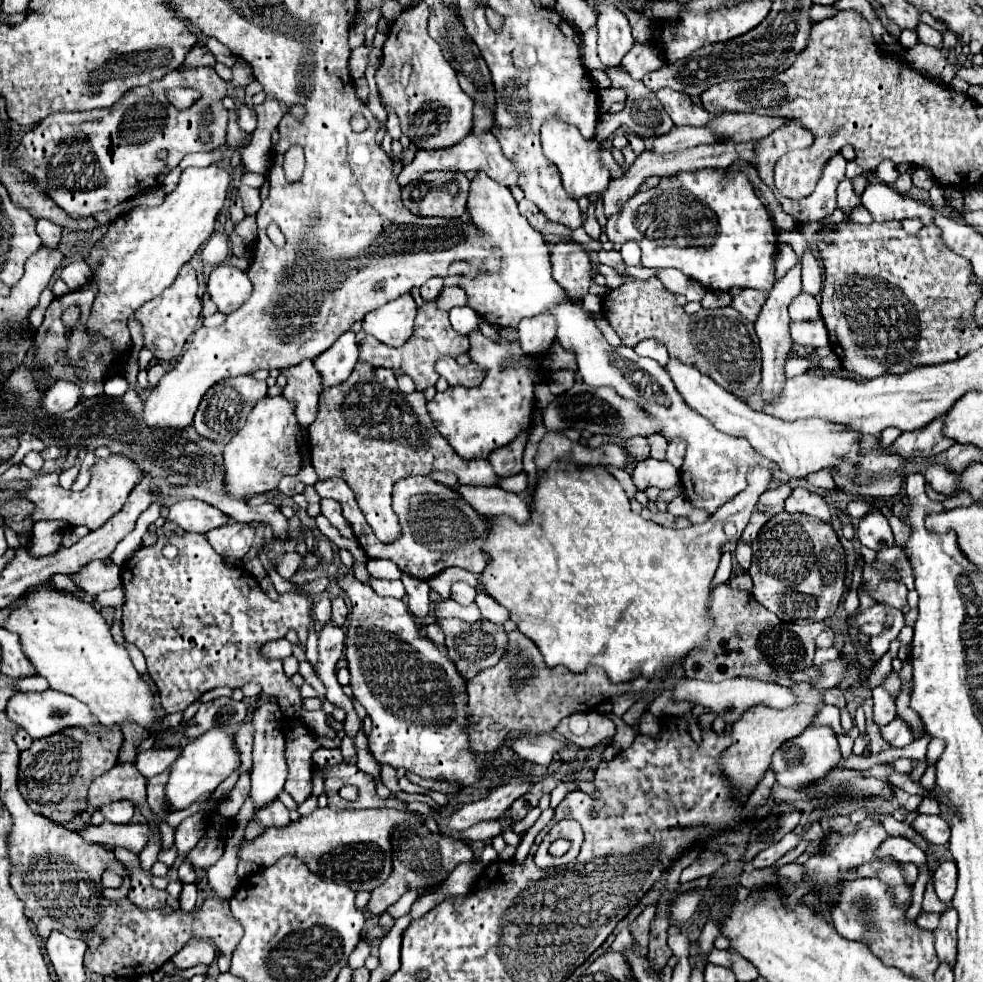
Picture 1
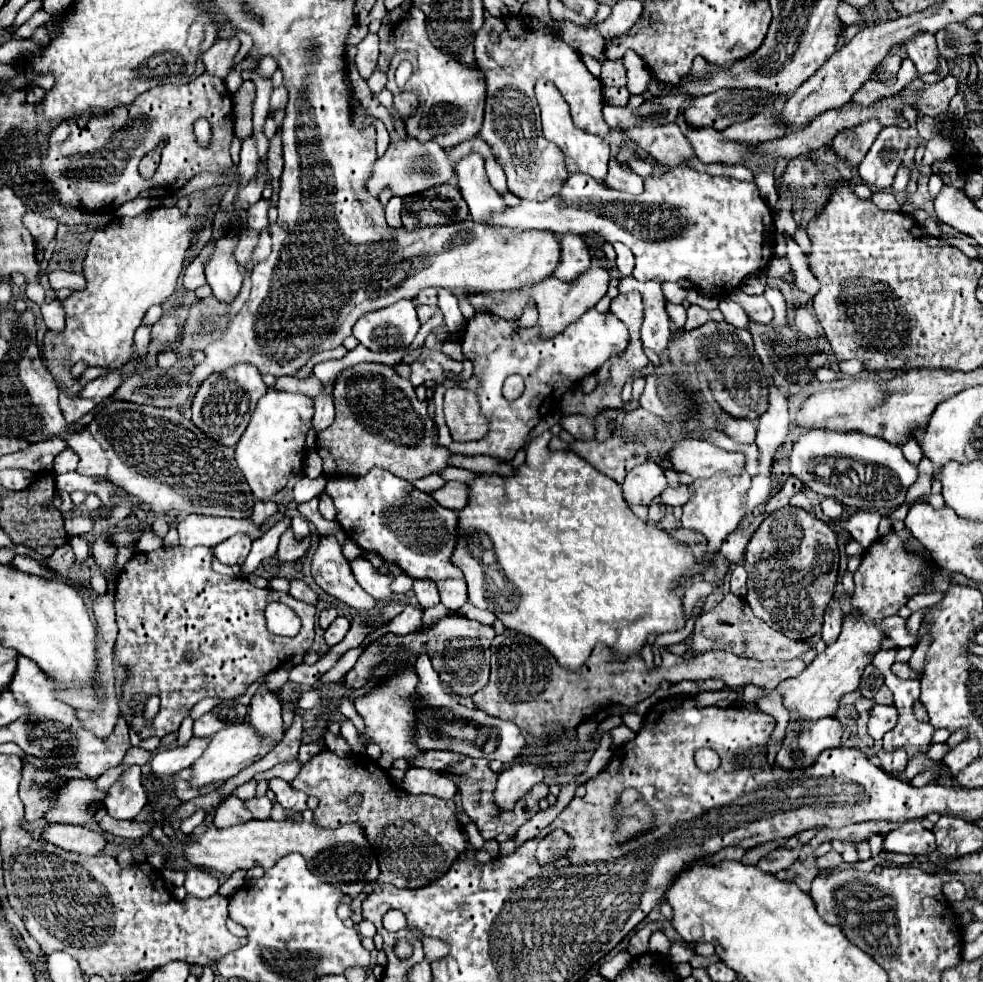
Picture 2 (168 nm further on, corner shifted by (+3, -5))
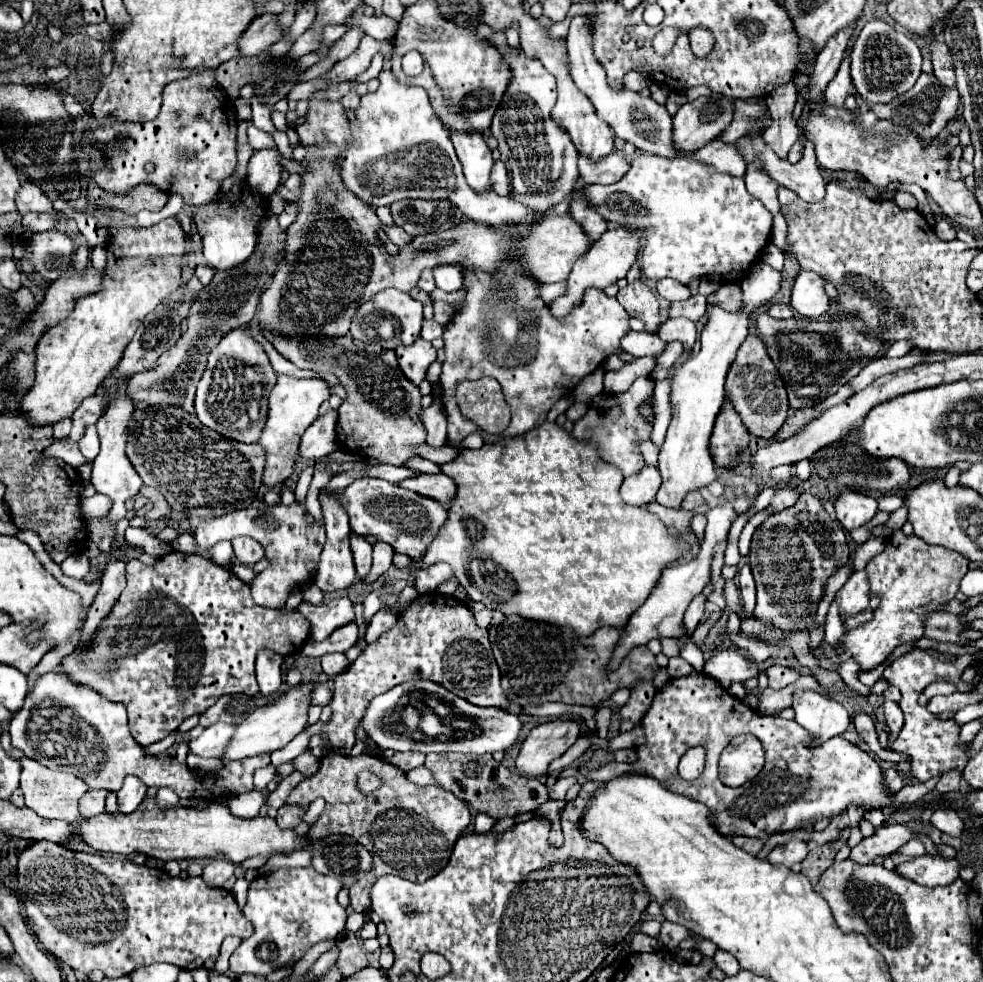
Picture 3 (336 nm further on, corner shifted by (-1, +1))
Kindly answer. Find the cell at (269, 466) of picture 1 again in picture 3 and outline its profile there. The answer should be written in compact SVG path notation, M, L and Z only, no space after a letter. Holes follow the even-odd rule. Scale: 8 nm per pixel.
M279 376L275 388L269 394L269 410L263 434L259 436L259 444L267 452L263 484L275 488L277 484L285 482L293 472L299 458L299 442L303 432L313 424L319 416L319 406L331 396L327 384L321 378L293 378L293 376Z

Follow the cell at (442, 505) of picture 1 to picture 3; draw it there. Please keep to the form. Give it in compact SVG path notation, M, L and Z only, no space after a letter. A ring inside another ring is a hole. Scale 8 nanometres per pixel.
M357 478L339 496L341 506L349 514L349 522L355 534L371 534L393 546L395 552L411 556L415 562L423 558L439 528L447 520L447 508L427 496L403 490L381 478Z

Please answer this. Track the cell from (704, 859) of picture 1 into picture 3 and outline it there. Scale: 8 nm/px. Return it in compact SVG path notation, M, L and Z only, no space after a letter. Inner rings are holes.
M735 836L733 838L733 842L739 846L739 848L743 848L745 852L749 852L749 854L757 854L759 850L761 850L761 846L763 846L763 842L761 840L753 840L753 838L743 838L743 836Z

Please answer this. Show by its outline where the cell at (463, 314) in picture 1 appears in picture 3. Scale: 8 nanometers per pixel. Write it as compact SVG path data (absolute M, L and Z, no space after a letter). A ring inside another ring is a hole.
M437 266L433 270L435 276L435 284L437 288L445 290L445 292L455 292L463 286L463 278L461 278L461 270L455 266Z

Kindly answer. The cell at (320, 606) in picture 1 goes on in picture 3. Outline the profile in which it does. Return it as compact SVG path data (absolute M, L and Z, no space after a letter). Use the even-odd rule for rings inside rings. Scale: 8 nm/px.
M335 598L321 606L301 602L299 612L311 622L311 640L315 642L327 640L335 628L355 620L353 602L349 598Z

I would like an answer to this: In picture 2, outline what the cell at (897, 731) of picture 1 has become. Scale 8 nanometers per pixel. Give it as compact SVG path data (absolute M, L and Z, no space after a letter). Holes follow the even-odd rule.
M879 750L877 756L879 756L879 760L881 760L881 768L883 768L889 776L893 776L893 778L895 778L899 772L903 772L905 766L907 766L907 754L905 754L905 752L883 752L883 750Z

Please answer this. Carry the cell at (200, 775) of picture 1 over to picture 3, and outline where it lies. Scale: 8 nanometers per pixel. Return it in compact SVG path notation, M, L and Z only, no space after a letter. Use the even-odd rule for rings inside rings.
M301 684L287 694L279 696L275 704L265 704L251 712L245 722L235 726L235 734L223 752L223 760L243 760L259 754L271 754L283 746L287 746L305 726L307 726L307 708L311 704L311 686Z

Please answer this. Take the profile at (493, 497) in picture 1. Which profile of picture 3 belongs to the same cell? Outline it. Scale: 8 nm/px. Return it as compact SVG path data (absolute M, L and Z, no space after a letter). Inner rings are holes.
M419 474L415 478L399 482L399 486L413 490L421 496L433 498L441 504L449 504L455 498L455 492L457 492L453 478L449 478L445 474Z

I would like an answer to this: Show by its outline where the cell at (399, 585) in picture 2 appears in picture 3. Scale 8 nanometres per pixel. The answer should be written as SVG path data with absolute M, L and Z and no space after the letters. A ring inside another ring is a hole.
M543 422L541 426L529 430L527 434L521 434L519 438L507 438L497 444L483 444L483 448L479 448L479 450L467 450L467 448L461 450L459 458L441 466L443 474L447 474L455 480L457 496L449 504L449 518L447 518L445 526L439 530L439 536L429 546L429 550L423 556L423 560L419 562L419 566L427 570L427 566L433 566L435 562L447 562L447 564L451 564L457 580L461 582L461 586L465 588L469 598L483 602L487 608L501 610L503 614L519 614L519 616L531 618L535 622L555 622L557 626L571 626L571 630L575 632L577 638L587 638L601 626L613 626L617 630L625 628L629 616L647 600L647 596L659 582L661 572L667 566L671 566L673 562L679 562L679 558L691 550L691 544L685 538L677 538L677 534L671 534L667 530L667 526L663 526L663 522L655 514L647 512L643 506L625 504L619 496L619 488L623 484L623 474L615 466L603 462L595 450L597 450L595 444L577 442L571 434L567 434L561 426L557 426L553 422ZM489 558L497 566L501 566L509 576L489 576Z

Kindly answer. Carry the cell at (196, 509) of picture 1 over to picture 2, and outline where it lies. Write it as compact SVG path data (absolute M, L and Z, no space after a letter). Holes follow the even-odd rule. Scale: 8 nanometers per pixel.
M185 516L179 524L179 538L181 546L207 546L213 548L223 540L231 538L233 534L247 534L251 540L261 538L265 532L253 520L235 520L235 518L213 518L213 516Z

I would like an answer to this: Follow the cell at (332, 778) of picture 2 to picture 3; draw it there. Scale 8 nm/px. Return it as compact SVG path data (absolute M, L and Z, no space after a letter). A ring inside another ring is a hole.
M329 752L321 758L319 770L293 788L287 804L309 806L309 802L317 796L325 798L325 810L313 824L315 828L307 832L309 838L349 834L373 854L373 870L349 890L351 908L357 912L367 910L367 886L371 886L379 876L397 874L411 882L425 882L439 874L447 866L457 838L471 822L467 804L455 798L455 794L433 784L425 788L415 786L405 778L403 770L389 764L381 756L365 752L359 756ZM363 770L369 770L381 778L381 786L369 796L363 794L357 784L357 776Z

